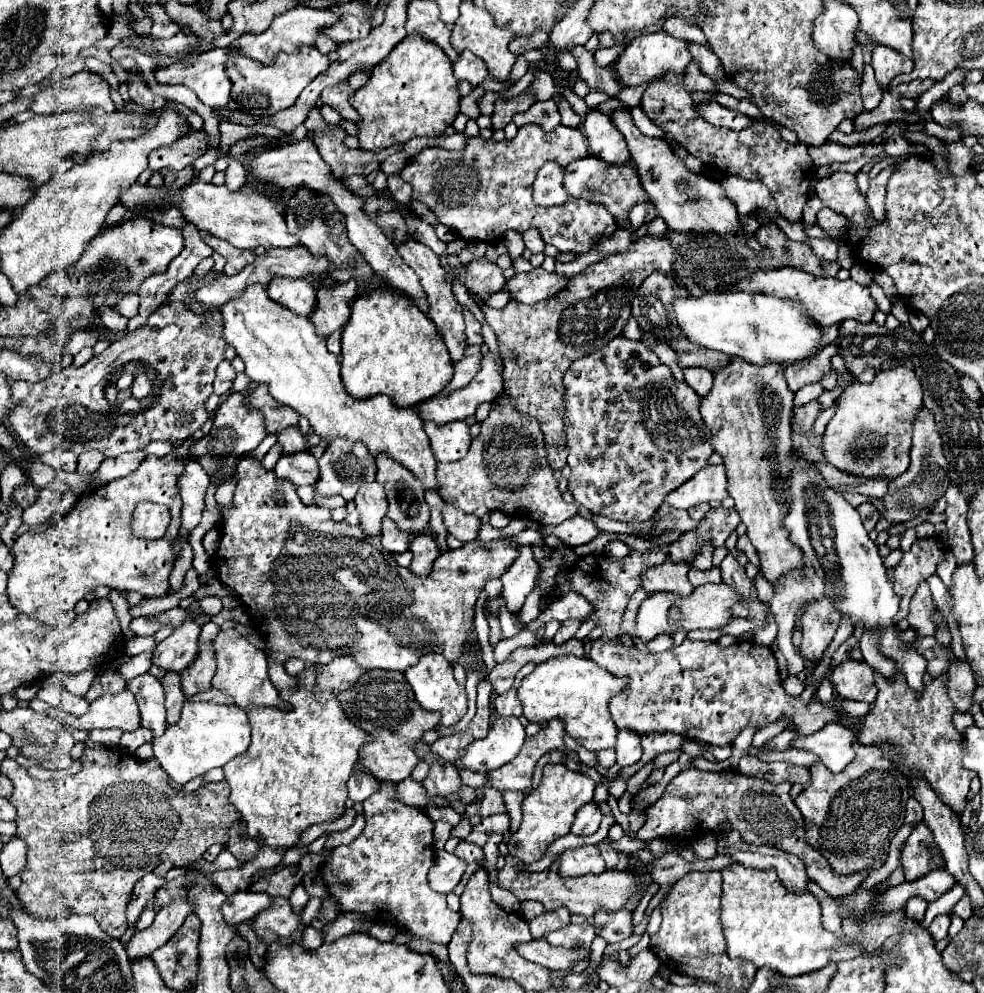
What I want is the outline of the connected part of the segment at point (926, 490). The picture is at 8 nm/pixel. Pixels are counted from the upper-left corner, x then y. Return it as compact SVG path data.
M920 408L916 418L914 418L914 434L912 434L912 452L910 452L910 466L904 474L900 474L898 478L894 478L888 484L888 492L882 498L884 502L884 512L882 518L886 518L890 524L902 524L908 522L920 514L928 514L932 512L934 504L938 502L938 498L944 496L944 490L948 488L950 480L948 476L948 460L942 452L942 436L936 428L934 416L928 408Z

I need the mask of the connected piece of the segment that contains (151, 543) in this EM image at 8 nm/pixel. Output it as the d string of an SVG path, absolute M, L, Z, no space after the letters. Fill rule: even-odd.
M172 454L166 458L148 456L140 464L140 468L136 472L132 472L130 476L112 480L106 486L100 486L92 492L82 494L78 498L76 506L56 526L48 528L42 534L24 532L20 538L16 538L16 542L12 546L14 566L8 576L8 602L18 612L26 614L28 618L32 618L40 624L66 628L76 618L76 612L74 612L76 602L82 600L88 592L92 592L96 586L108 586L108 588L120 590L120 592L136 590L146 598L166 596L170 592L168 576L172 572L174 558L176 558L172 540L178 536L178 530L180 530L182 502L180 502L180 494L176 494L176 478L180 478L182 472L184 472L184 462L178 462ZM142 500L158 502L158 504L164 504L170 508L172 522L166 530L166 536L162 536L158 540L142 540L142 538L132 536L132 532L130 532L132 512L134 512L136 504Z

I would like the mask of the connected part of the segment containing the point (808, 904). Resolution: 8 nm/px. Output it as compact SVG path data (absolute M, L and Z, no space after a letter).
M730 864L722 870L722 932L728 944L728 956L750 960L756 968L768 966L780 974L800 976L824 968L828 962L848 960L862 954L862 947L842 942L824 930L820 902L812 892L794 894L782 886L774 870L756 870Z

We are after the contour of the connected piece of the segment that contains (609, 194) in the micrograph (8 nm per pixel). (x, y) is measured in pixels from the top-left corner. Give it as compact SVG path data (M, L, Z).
M586 156L584 160L576 160L564 168L564 188L572 198L584 198L588 202L602 204L612 216L622 224L628 220L630 210L634 204L648 202L648 194L644 194L644 188L640 186L638 174L632 166L612 166L606 162L600 162L596 156Z

